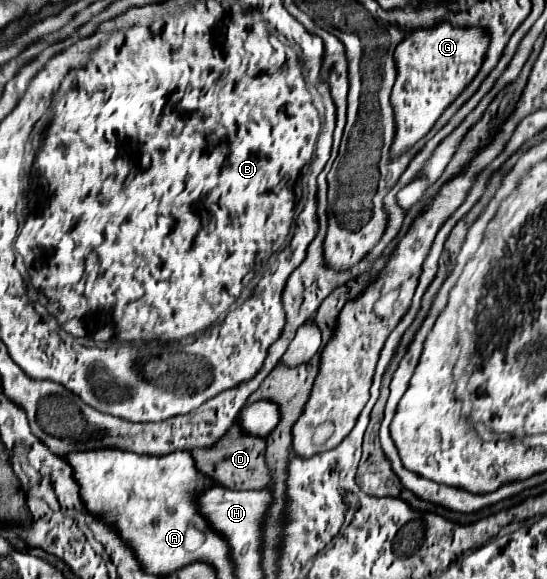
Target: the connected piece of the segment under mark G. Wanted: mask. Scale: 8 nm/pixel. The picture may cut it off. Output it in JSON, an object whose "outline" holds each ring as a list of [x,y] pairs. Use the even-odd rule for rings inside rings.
{"outline":[[[446,21],[432,29],[420,29],[412,35],[406,35],[406,39],[398,45],[394,53],[398,67],[398,77],[392,89],[392,107],[396,121],[392,145],[394,153],[406,151],[432,129],[434,121],[478,73],[488,43],[490,37],[482,31],[450,27],[450,23]]]}

